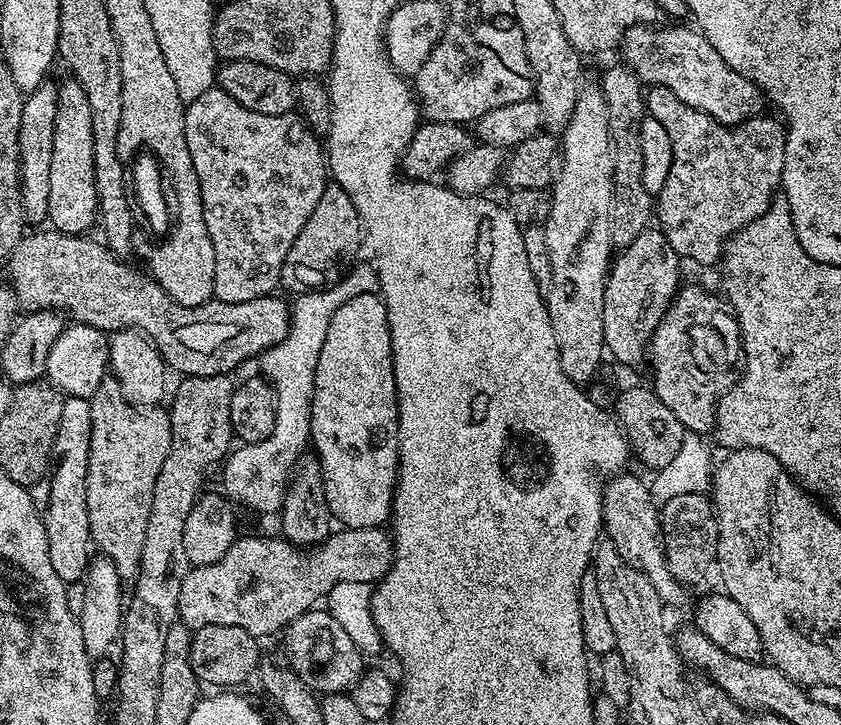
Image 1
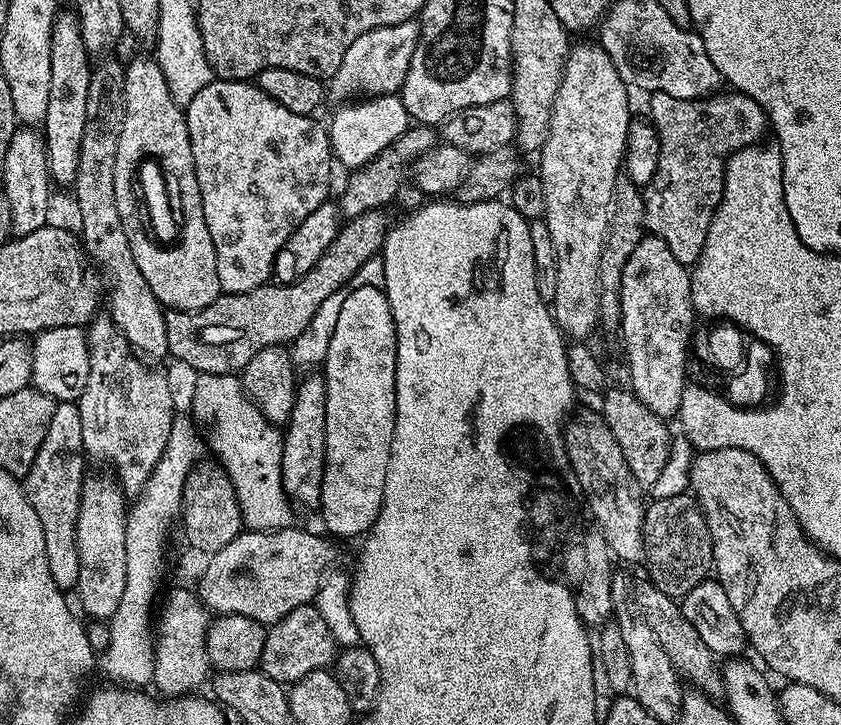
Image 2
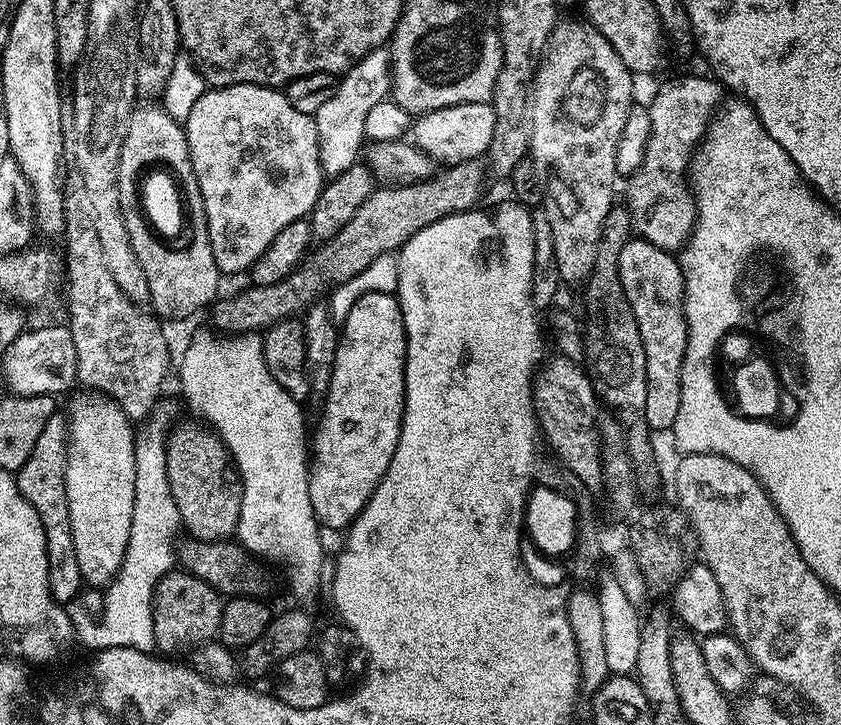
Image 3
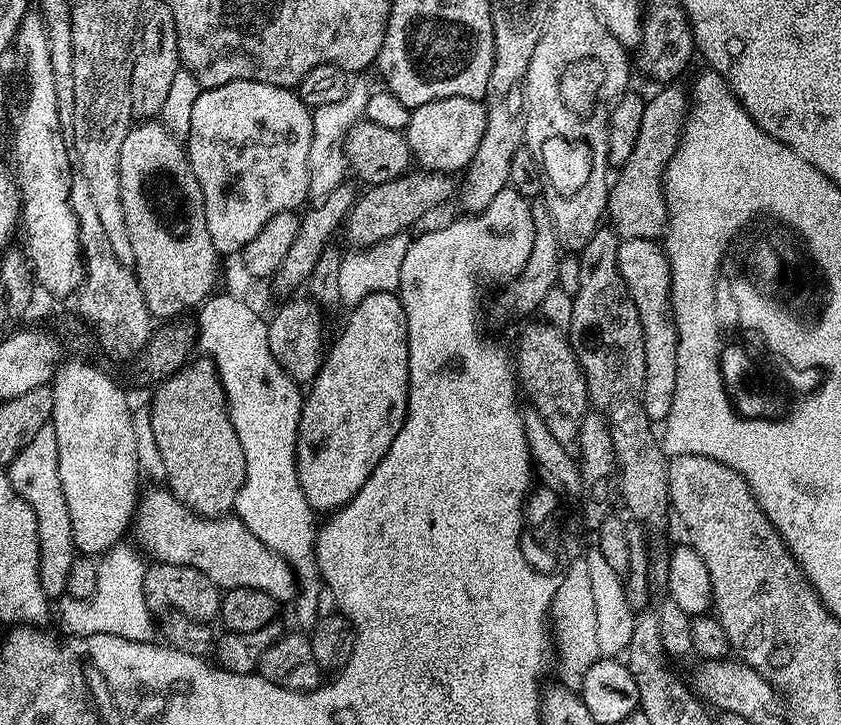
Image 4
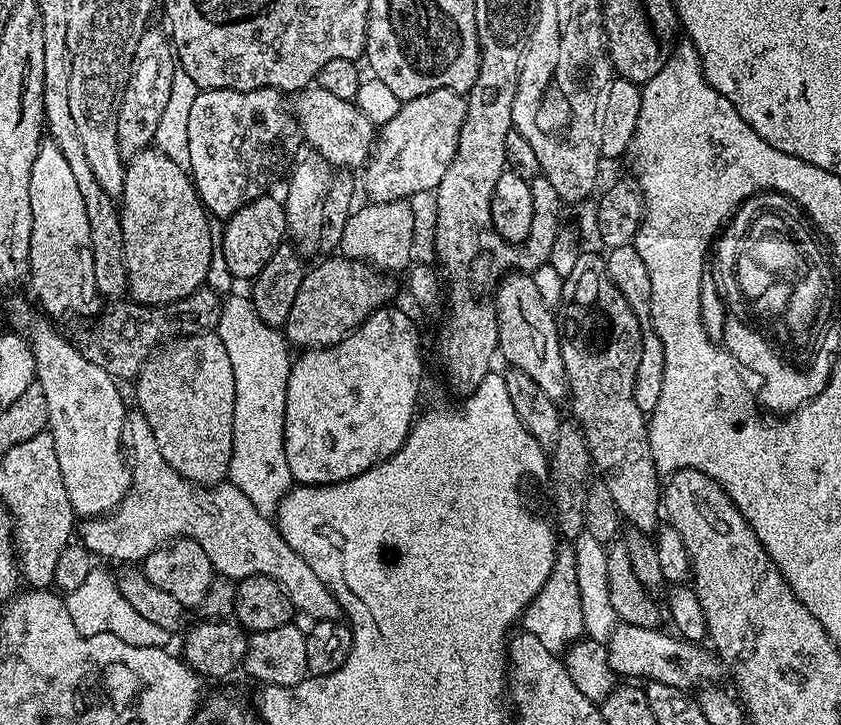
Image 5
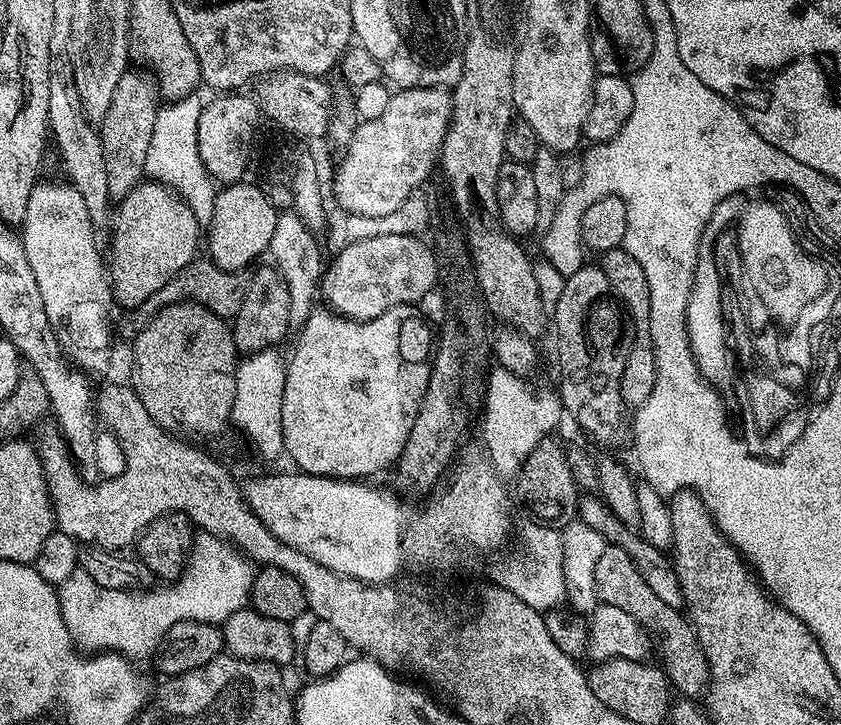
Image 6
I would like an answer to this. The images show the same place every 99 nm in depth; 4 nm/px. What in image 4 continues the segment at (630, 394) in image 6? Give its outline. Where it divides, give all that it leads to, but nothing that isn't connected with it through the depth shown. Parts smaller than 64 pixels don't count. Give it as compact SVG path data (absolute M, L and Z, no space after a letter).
M646 238L621 239L618 246L618 270L642 322L646 374L644 375L644 409L649 420L663 422L668 419L674 402L674 386L678 382L678 330L672 321L670 302L670 266L668 256L656 240Z

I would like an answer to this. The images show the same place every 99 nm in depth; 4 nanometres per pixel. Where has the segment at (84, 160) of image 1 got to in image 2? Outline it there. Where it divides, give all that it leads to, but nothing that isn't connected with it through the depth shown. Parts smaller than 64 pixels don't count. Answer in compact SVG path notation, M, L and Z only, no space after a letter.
M61 11L56 17L50 38L50 102L42 125L44 148L48 152L48 174L53 185L75 185L82 134L86 131L86 102L90 95L93 61L82 42L80 17L75 11Z

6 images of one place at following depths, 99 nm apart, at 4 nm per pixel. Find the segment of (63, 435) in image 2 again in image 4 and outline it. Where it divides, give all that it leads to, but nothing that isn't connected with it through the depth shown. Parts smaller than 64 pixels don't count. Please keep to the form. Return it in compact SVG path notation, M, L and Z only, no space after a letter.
M49 422L18 450L18 454L6 466L8 481L14 490L34 510L38 518L38 582L49 598L59 598L66 593L66 578L70 578L70 566L78 555L74 534L70 526L70 514L66 510L66 494L62 494L62 478L58 478L58 434Z

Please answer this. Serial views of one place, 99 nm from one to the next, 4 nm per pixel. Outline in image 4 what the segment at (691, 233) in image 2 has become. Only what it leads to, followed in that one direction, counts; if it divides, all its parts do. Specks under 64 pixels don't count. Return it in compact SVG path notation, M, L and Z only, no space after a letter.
M664 86L653 100L649 99L642 114L642 130L634 142L634 154L625 164L619 165L608 190L607 219L617 236L656 240L663 237L668 227L668 198L664 194L664 170L680 145L684 121L688 118L690 96L680 86Z

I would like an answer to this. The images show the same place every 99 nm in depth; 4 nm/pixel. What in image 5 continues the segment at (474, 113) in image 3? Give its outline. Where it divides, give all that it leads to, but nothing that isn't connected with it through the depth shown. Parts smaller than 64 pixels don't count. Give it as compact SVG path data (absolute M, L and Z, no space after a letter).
M443 88L442 90L434 90L430 94L422 94L413 100L406 100L401 103L398 114L394 114L394 118L390 118L390 122L386 122L379 129L375 144L372 145L372 155L368 158L368 163L363 169L364 182L362 178L362 188L368 191L367 199L369 201L381 204L382 202L394 202L395 200L408 200L416 196L419 192L431 193L438 186L438 182L442 182L442 174L446 174L446 170L450 170L450 162L454 162L454 154L458 150L458 134L462 130L462 122L466 118L466 110L468 109L467 99L461 93Z

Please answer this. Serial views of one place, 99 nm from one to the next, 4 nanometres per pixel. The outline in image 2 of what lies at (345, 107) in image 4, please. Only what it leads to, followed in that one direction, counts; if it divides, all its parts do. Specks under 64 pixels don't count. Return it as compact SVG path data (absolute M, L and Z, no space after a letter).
M416 20L398 22L396 26L378 26L378 30L366 30L362 38L354 41L354 46L346 50L346 58L342 58L342 66L330 77L326 92L336 102L348 102L353 98L388 98L399 93L406 82L406 74L410 70L410 58L414 54L414 46L418 46L420 25Z

